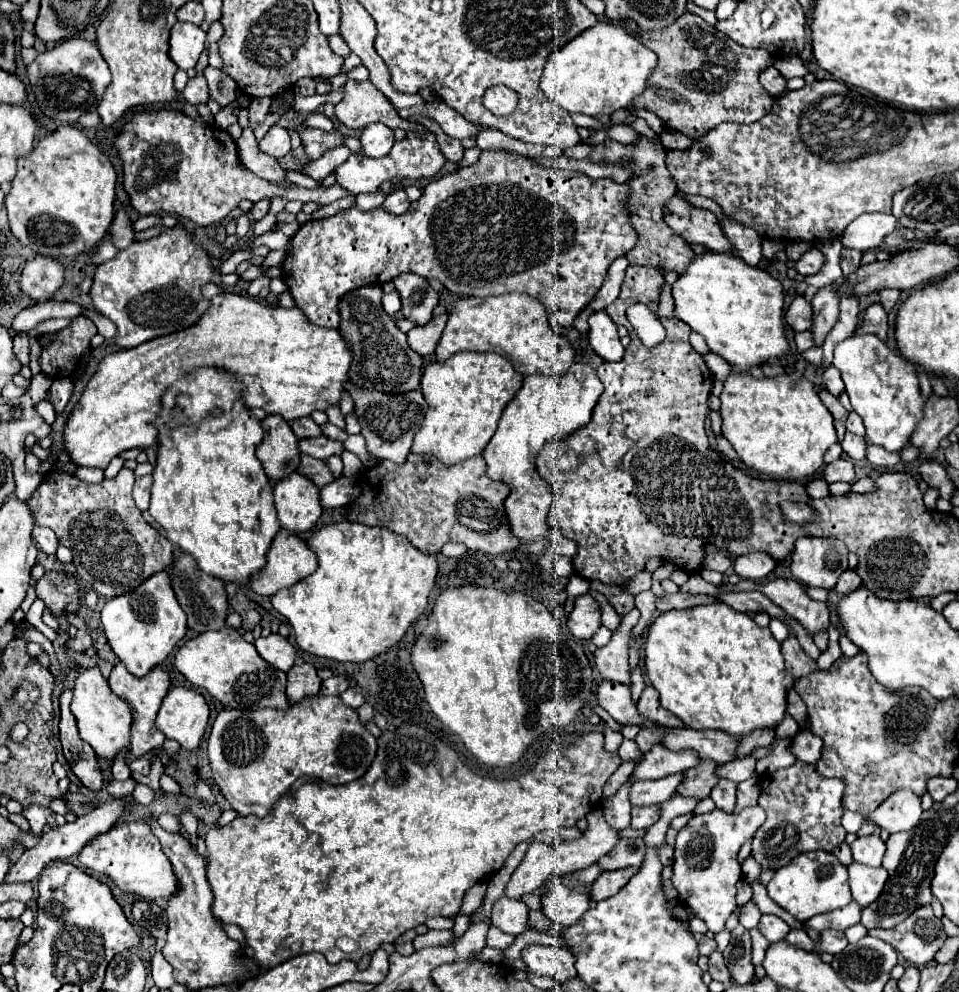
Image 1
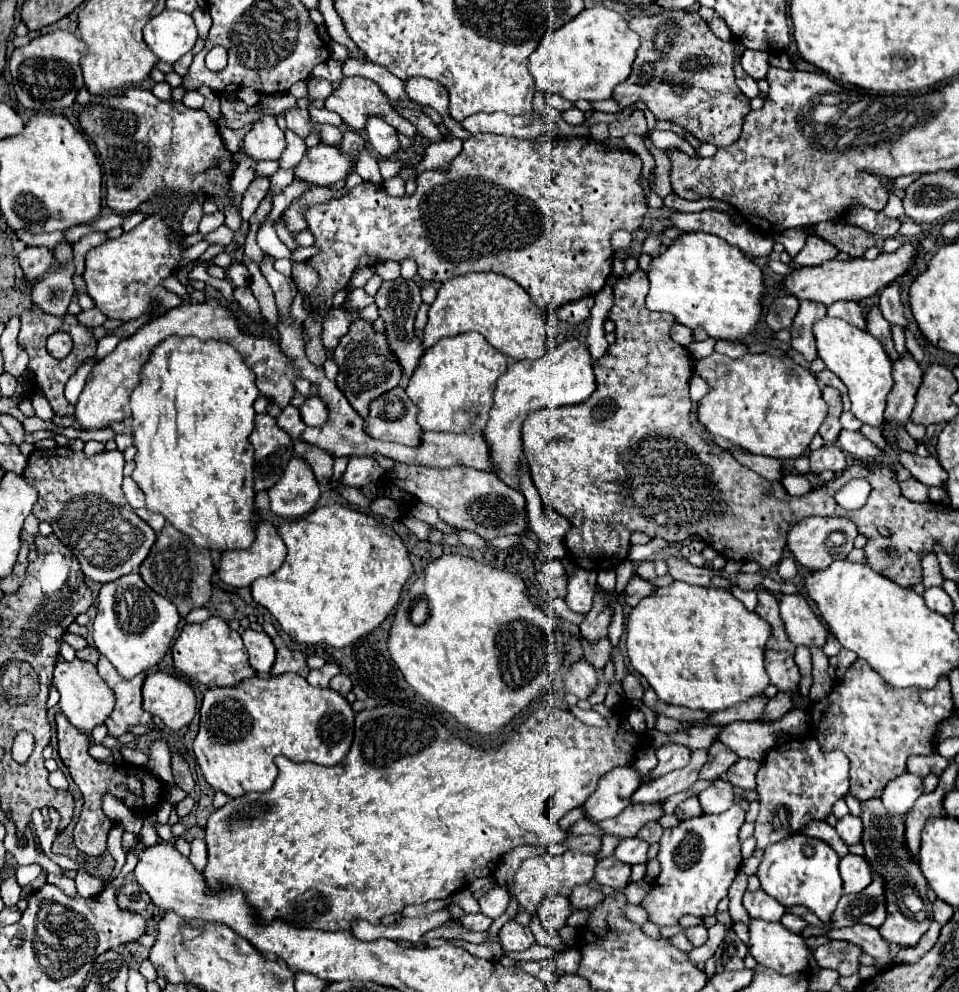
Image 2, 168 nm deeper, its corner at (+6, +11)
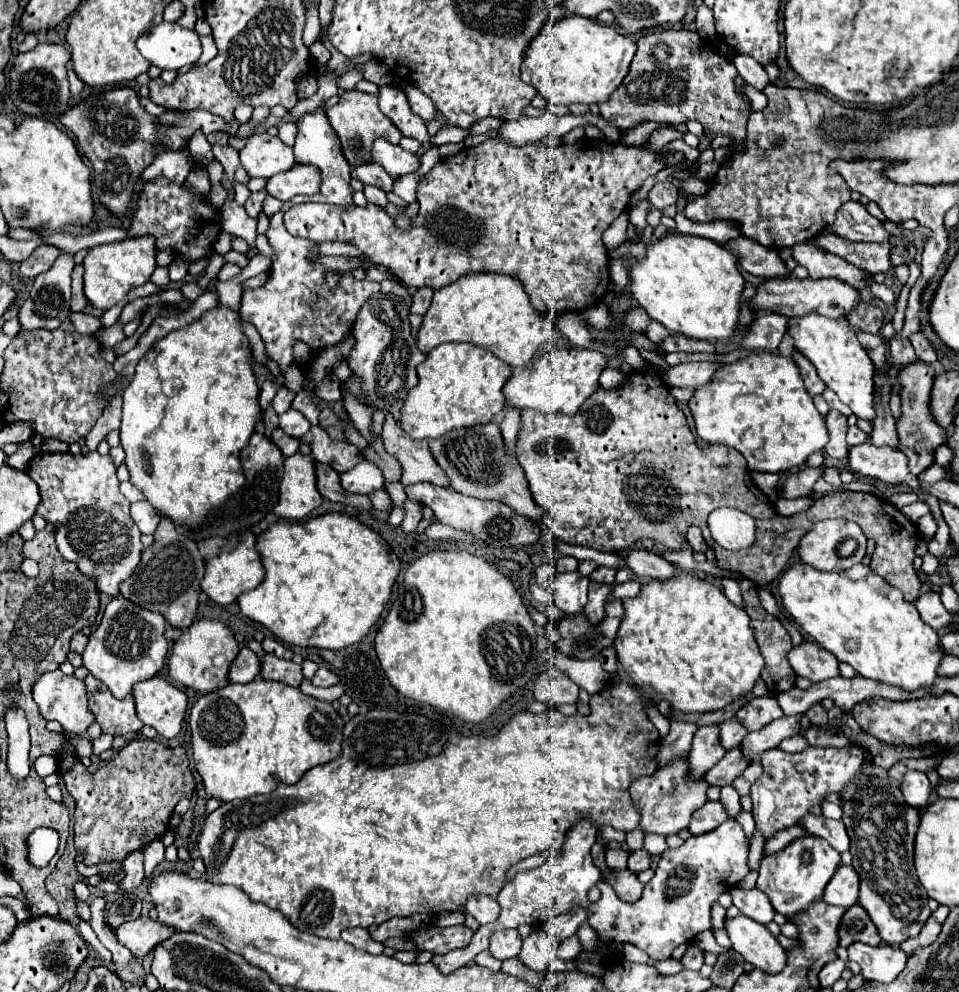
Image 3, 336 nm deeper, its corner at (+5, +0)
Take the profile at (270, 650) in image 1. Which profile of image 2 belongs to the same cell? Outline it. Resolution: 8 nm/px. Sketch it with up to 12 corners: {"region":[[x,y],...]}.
{"region":[[244,630],[250,664],[268,674],[276,646],[266,632]]}

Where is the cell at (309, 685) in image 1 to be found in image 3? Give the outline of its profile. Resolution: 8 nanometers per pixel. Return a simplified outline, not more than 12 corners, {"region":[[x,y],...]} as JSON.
{"region":[[271,653],[261,657],[261,677],[299,687],[299,663]]}

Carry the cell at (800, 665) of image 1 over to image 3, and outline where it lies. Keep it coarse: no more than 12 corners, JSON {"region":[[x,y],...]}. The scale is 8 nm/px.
{"region":[[741,579],[745,613],[751,617],[771,695],[795,685],[787,661],[793,647],[775,615],[757,605],[757,589]]}

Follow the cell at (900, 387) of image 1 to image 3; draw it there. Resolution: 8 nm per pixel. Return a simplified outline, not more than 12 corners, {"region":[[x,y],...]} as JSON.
{"region":[[809,313],[795,349],[861,419],[873,419],[875,367],[855,331]]}

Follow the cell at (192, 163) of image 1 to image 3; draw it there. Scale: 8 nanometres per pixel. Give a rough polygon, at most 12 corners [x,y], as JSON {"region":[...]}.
{"region":[[131,87],[81,99],[59,121],[91,161],[99,201],[129,207],[157,117]]}

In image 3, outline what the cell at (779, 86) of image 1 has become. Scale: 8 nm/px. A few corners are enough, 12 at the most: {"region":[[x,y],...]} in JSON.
{"region":[[749,55],[733,63],[745,83],[759,91],[769,83],[767,71]]}

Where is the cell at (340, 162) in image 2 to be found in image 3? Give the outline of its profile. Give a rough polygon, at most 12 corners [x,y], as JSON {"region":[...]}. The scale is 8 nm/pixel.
{"region":[[295,165],[269,177],[265,191],[279,201],[319,191],[319,171]]}

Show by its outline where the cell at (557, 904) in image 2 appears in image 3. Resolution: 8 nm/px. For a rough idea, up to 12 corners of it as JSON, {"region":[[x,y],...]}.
{"region":[[543,927],[535,929],[517,959],[537,973],[563,969],[557,947]]}

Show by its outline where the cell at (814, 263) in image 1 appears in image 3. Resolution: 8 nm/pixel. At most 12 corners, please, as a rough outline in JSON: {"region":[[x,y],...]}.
{"region":[[811,241],[795,245],[793,259],[811,279],[839,279],[857,291],[867,273]]}

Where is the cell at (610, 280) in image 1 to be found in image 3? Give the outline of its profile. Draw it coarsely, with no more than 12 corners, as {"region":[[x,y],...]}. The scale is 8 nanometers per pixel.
{"region":[[627,215],[617,217],[603,233],[609,251],[627,239]]}

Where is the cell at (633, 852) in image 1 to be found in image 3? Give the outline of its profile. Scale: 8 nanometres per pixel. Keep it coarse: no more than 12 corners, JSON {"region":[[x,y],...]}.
{"region":[[645,849],[629,855],[633,873],[647,871],[651,855]]}

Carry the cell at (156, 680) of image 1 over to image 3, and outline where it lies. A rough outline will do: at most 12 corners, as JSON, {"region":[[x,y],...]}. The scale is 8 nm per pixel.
{"region":[[91,675],[83,683],[89,711],[103,733],[141,731],[133,695],[111,697],[111,691]]}

